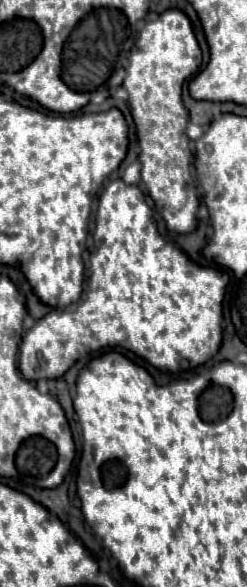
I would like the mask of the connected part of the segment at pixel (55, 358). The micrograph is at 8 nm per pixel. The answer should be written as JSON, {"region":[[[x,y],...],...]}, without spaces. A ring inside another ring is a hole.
{"region":[[[113,179],[111,183],[105,185],[105,189],[99,195],[99,203],[97,203],[97,213],[95,213],[95,233],[93,233],[93,245],[89,247],[89,287],[87,287],[87,295],[79,302],[70,305],[64,310],[54,310],[45,315],[43,319],[39,319],[31,331],[27,331],[27,335],[21,341],[21,349],[19,349],[19,371],[27,381],[39,381],[39,379],[59,379],[65,375],[65,371],[79,359],[79,355],[89,355],[107,347],[123,347],[131,353],[135,353],[137,357],[145,359],[147,363],[151,363],[155,369],[159,371],[169,371],[169,373],[177,373],[177,371],[185,371],[185,369],[193,369],[203,365],[205,361],[209,361],[219,345],[221,345],[221,301],[225,295],[225,287],[229,283],[229,275],[227,271],[219,271],[219,269],[205,269],[199,267],[195,263],[189,261],[189,257],[177,249],[171,243],[165,243],[163,237],[159,235],[155,223],[151,223],[151,209],[145,203],[145,197],[141,193],[141,189],[137,185],[125,185],[121,179]]]}

